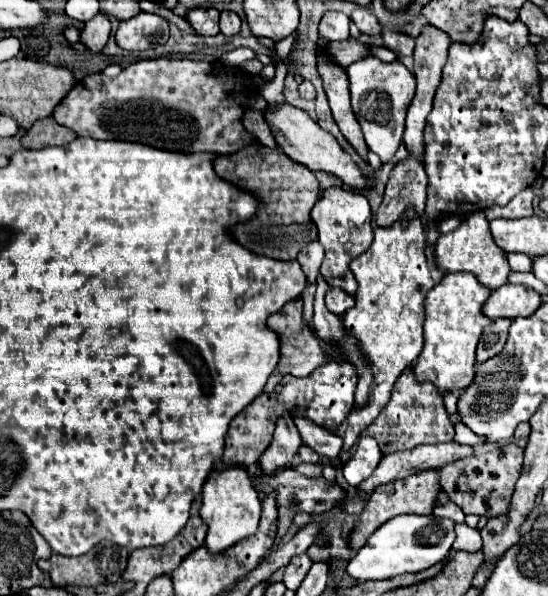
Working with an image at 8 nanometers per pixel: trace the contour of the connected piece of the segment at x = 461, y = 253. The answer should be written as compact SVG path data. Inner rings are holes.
M484 212L468 214L466 222L462 222L454 232L440 236L434 244L434 262L442 274L470 272L476 276L476 280L482 286L486 286L490 290L500 288L508 280L510 268L508 268L508 260L504 260L504 256L506 256L504 250L496 248L496 244L492 242L492 234L488 232L488 220L484 218Z

